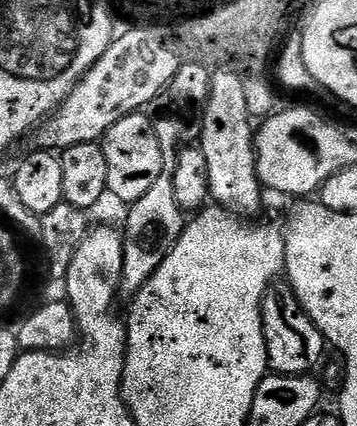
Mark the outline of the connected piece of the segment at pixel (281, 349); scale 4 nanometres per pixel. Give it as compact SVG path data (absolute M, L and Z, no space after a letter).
M278 279L269 285L261 300L261 318L270 370L283 375L312 374L327 350L327 342L302 310L293 288L286 280Z

